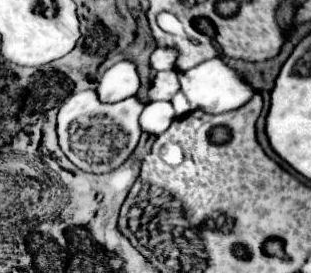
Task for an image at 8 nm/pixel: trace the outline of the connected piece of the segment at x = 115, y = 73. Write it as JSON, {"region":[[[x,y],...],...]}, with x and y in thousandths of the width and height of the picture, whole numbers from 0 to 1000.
{"region":[[[421,220],[376,227],[318,293],[312,344],[331,374],[383,374],[395,359],[434,352],[447,330],[447,264]]]}

